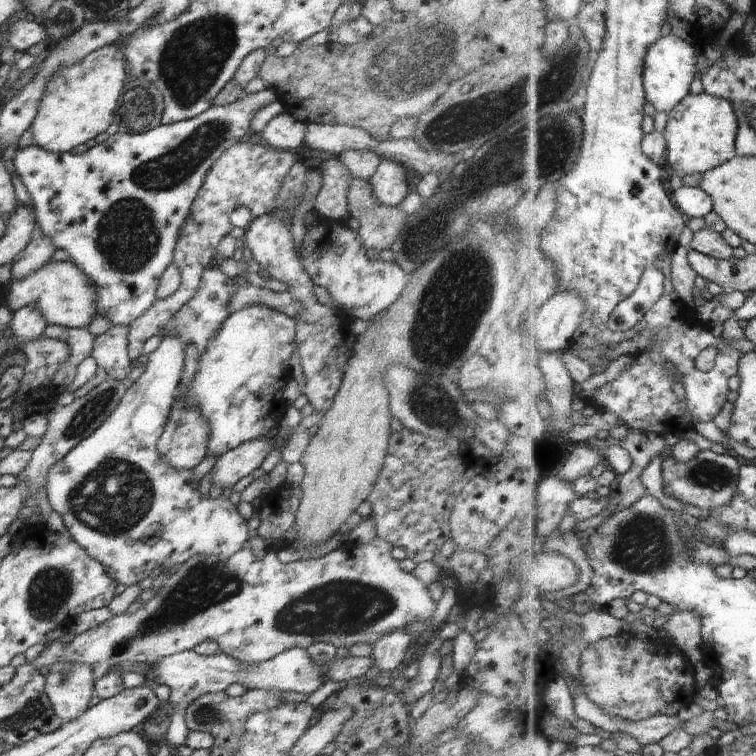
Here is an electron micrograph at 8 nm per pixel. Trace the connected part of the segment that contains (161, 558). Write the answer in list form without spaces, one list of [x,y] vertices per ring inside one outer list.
[[[164,329],[160,335],[163,335],[162,341],[156,350],[148,355],[148,362],[146,363],[144,372],[140,375],[138,380],[131,382],[130,388],[126,389],[116,410],[114,410],[114,412],[112,412],[88,438],[82,440],[82,442],[77,444],[66,456],[63,456],[51,466],[47,474],[47,481],[45,482],[43,491],[53,510],[61,514],[63,523],[68,528],[71,537],[80,544],[93,559],[97,559],[100,561],[100,564],[104,565],[107,575],[111,577],[115,583],[124,584],[124,586],[139,584],[144,578],[153,576],[158,572],[162,572],[162,570],[166,570],[166,576],[170,576],[175,573],[178,563],[186,562],[186,560],[196,555],[205,556],[205,560],[208,560],[208,557],[218,557],[222,561],[236,554],[236,552],[243,548],[242,545],[246,543],[246,540],[248,540],[247,521],[243,519],[242,515],[239,515],[238,509],[229,498],[222,497],[221,495],[214,499],[210,496],[202,495],[199,489],[199,482],[196,481],[196,474],[193,469],[173,469],[164,460],[164,457],[161,457],[157,444],[166,426],[169,414],[171,413],[171,406],[175,399],[175,390],[177,389],[178,383],[181,381],[181,374],[185,361],[185,346],[176,335],[164,333]]]

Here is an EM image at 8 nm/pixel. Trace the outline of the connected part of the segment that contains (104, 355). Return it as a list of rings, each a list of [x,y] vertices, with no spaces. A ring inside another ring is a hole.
[[[112,325],[105,333],[95,337],[91,354],[108,376],[120,382],[128,378],[132,364],[127,349],[128,331],[128,325]]]

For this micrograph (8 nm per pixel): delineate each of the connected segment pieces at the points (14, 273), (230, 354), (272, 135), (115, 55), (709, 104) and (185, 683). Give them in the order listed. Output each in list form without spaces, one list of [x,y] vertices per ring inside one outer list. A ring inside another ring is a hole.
[[[40,230],[34,232],[26,248],[12,262],[10,282],[23,279],[42,268],[48,261],[52,261],[52,254],[56,249],[48,235]]]
[[[253,304],[228,315],[216,336],[209,340],[200,359],[198,372],[183,395],[185,401],[196,407],[208,421],[208,455],[222,456],[249,440],[264,437],[270,428],[274,428],[272,426],[281,425],[280,419],[290,406],[282,397],[292,378],[288,360],[296,348],[295,320],[279,310]]]
[[[290,113],[276,115],[261,132],[271,147],[283,151],[294,151],[304,143],[307,123],[297,121]]]
[[[118,45],[103,46],[87,54],[78,64],[56,71],[46,85],[39,111],[31,124],[34,142],[50,152],[70,153],[72,148],[76,148],[80,144],[87,144],[98,134],[106,132],[108,126],[115,120],[118,98],[122,94],[127,79],[128,70],[125,56]]]
[[[705,91],[691,94],[668,115],[669,123],[664,131],[669,150],[667,163],[680,177],[706,174],[738,155],[737,140],[741,125],[732,100],[713,96]]]
[[[296,647],[280,653],[269,661],[252,664],[238,662],[222,652],[207,657],[199,655],[192,649],[166,655],[156,660],[148,659],[150,668],[143,676],[146,683],[150,686],[166,684],[171,690],[169,702],[173,704],[174,712],[170,716],[165,738],[174,746],[184,746],[190,731],[188,725],[185,724],[185,712],[188,705],[205,694],[222,692],[234,682],[242,684],[246,689],[292,690],[292,692],[306,692],[306,694],[318,690],[329,679],[323,674],[323,665],[314,662],[305,651],[306,649]]]

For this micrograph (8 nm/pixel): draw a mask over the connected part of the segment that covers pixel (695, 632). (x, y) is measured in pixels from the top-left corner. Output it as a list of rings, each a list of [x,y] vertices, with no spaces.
[[[682,611],[672,615],[664,624],[665,630],[677,640],[679,647],[694,663],[704,659],[703,619],[691,611]]]

